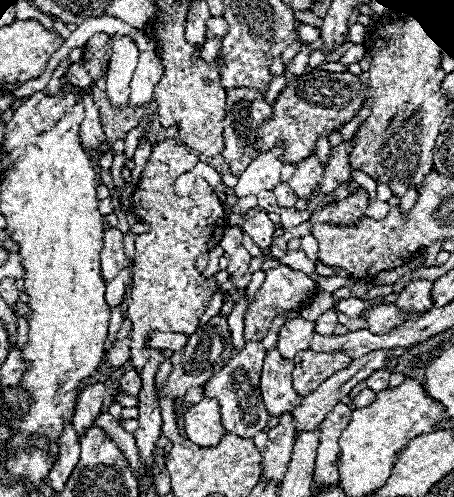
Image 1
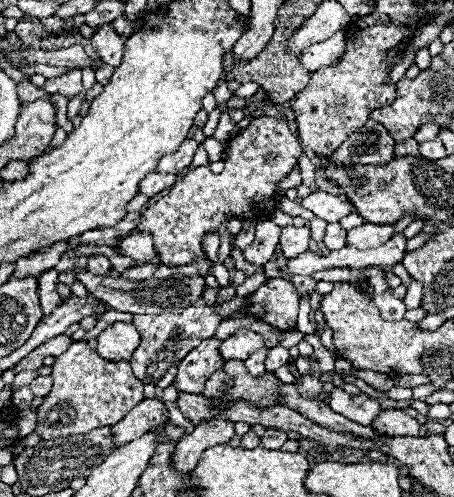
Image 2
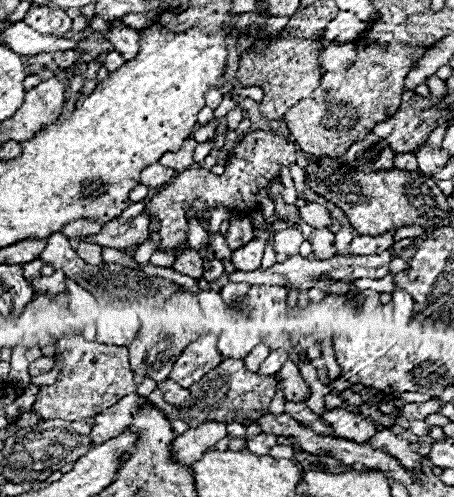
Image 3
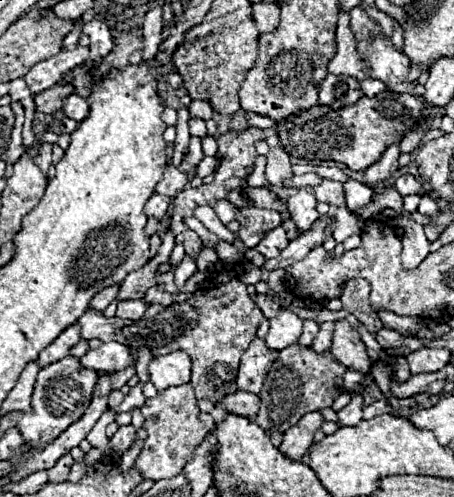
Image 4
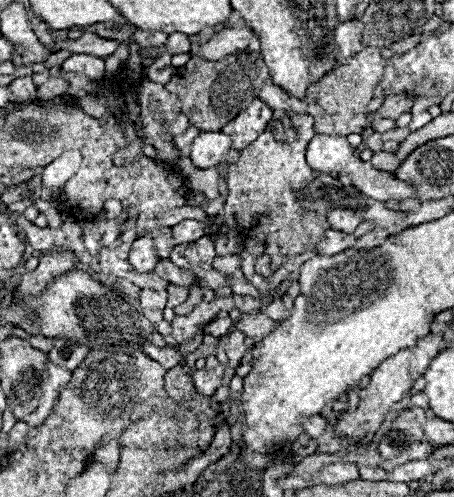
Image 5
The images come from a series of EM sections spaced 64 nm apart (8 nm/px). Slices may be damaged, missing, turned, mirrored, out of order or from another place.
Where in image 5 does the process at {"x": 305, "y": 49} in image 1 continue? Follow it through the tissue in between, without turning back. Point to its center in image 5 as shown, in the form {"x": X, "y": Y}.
{"x": 24, "y": 369}

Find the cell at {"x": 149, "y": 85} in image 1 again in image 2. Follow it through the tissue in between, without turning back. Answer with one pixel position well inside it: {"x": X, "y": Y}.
{"x": 325, "y": 53}

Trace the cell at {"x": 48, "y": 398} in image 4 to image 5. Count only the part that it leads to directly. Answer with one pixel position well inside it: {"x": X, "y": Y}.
{"x": 440, "y": 168}

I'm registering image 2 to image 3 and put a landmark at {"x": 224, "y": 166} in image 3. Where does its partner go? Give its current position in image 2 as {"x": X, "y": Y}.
{"x": 225, "y": 166}

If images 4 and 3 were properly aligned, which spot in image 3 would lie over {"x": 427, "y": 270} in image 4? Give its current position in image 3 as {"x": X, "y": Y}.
{"x": 390, "y": 348}

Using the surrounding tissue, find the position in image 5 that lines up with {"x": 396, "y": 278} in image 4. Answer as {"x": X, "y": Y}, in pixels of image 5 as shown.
{"x": 84, "y": 154}

